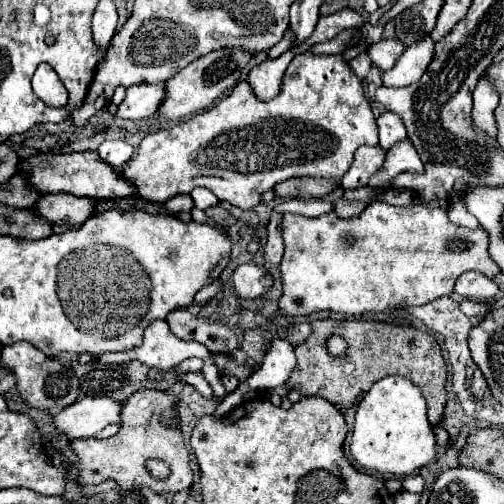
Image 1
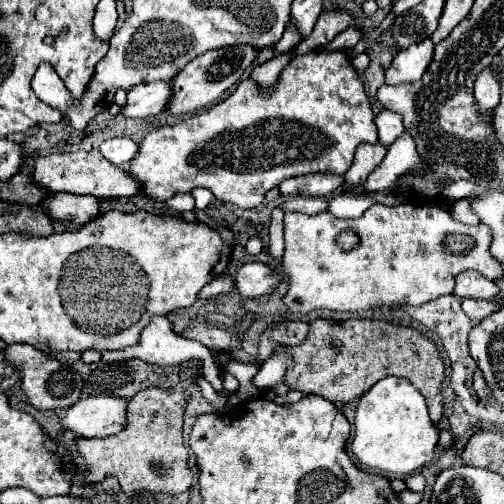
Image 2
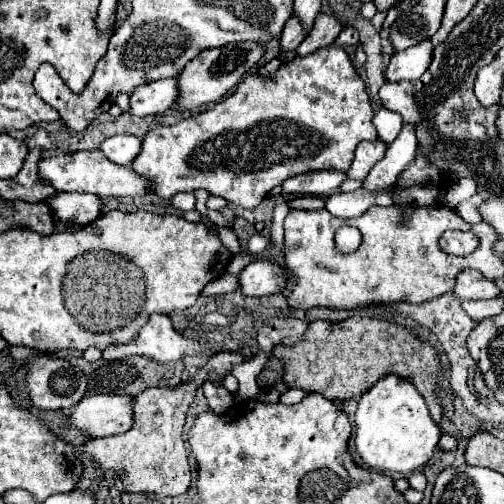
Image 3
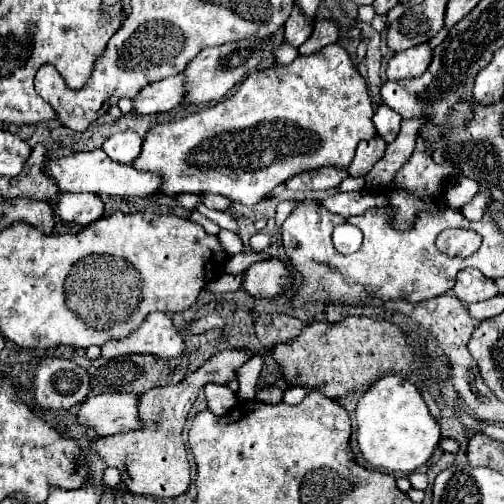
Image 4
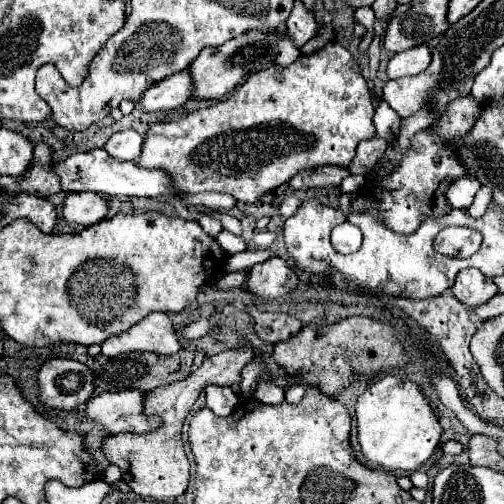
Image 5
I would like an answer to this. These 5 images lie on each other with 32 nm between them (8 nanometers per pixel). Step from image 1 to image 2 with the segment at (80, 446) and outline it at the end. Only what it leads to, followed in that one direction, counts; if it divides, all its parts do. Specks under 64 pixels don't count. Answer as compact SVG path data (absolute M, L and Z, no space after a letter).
M146 388L138 392L128 402L128 426L124 432L112 436L112 438L98 438L98 440L80 440L78 452L86 458L86 482L96 484L107 477L120 480L124 492L142 492L148 490L152 494L180 494L190 488L192 484L192 472L188 468L188 452L184 448L182 440L182 420L184 420L184 408L186 400L190 400L188 390L160 390L160 388Z

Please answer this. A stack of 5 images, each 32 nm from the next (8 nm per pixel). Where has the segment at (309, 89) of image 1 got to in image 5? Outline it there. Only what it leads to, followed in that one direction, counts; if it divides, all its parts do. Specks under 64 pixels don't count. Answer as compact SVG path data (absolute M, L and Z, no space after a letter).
M328 42L312 54L302 54L288 68L270 66L248 74L228 98L212 106L190 112L174 122L152 124L142 144L138 164L144 168L168 170L172 176L172 186L178 192L224 192L232 194L238 202L252 204L262 194L274 192L300 170L324 164L346 168L352 162L358 142L376 134L372 116L374 106L370 88L362 76L360 64L340 42Z

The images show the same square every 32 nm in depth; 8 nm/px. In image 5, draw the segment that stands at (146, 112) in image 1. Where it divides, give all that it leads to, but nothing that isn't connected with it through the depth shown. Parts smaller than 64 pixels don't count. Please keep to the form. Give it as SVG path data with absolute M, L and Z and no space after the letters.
M188 70L176 72L162 82L154 84L150 90L144 92L140 98L140 108L144 112L156 112L156 110L172 110L182 104L186 104L192 98L194 84Z

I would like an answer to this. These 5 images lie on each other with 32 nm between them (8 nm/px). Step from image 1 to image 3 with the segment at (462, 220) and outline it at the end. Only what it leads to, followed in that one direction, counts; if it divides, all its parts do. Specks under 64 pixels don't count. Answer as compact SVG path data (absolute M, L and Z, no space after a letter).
M474 194L470 200L464 200L464 202L456 208L456 212L460 212L460 216L462 216L464 220L476 224L476 222L482 220L482 216L480 216L480 212L478 212L478 206L480 206L482 202L484 202L484 198L482 198L480 194Z

